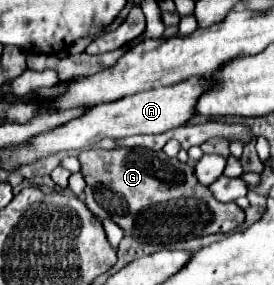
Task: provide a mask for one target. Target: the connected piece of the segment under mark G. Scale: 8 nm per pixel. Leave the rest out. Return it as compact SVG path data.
M88 149L78 155L80 173L86 179L86 199L84 203L98 219L112 219L120 225L128 235L132 235L140 243L176 243L184 239L204 237L212 233L230 233L244 223L244 211L236 203L220 203L212 197L212 191L194 175L194 167L170 159L164 151L148 151L148 149Z

